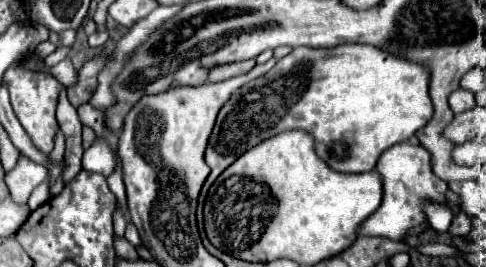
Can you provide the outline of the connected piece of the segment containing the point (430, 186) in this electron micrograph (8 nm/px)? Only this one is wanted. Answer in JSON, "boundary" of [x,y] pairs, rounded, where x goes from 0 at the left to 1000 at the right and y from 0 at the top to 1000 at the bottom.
{"boundary":[[[840,532],[815,539],[798,554],[778,614],[774,637],[782,644],[790,674],[790,749],[782,779],[749,831],[749,854],[741,854],[741,876],[749,884],[786,884],[807,891],[807,899],[827,903],[831,876],[848,854],[860,846],[864,831],[877,824],[868,794],[868,749],[893,749],[893,757],[914,757],[914,719],[918,719],[918,682],[909,682],[901,659],[889,644],[889,584],[872,547],[848,547]]]}

